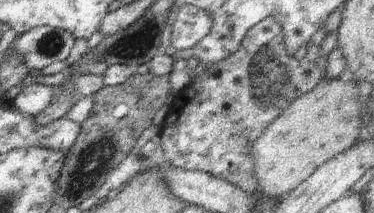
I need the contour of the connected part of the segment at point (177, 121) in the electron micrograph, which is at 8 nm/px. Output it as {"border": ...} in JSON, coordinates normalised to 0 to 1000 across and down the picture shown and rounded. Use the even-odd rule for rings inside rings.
{"border":[[[722,80],[663,141],[642,225],[626,254],[599,272],[594,291],[545,310],[545,343],[535,347],[535,362],[503,385],[495,418],[465,441],[468,465],[430,587],[433,695],[465,779],[492,798],[540,798],[636,873],[658,911],[684,920],[693,887],[674,751],[679,657],[706,629],[717,587],[733,573],[783,469],[813,451],[869,366],[869,329],[818,272],[799,282],[770,258],[754,131],[738,89]]]}

